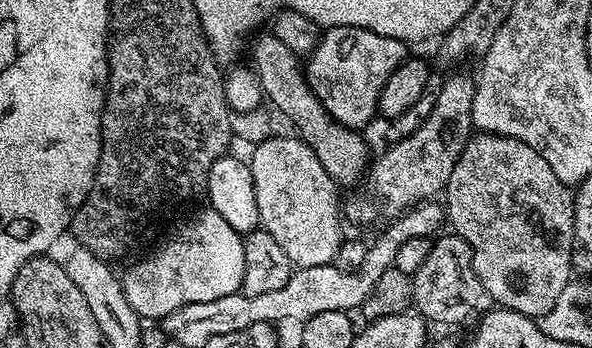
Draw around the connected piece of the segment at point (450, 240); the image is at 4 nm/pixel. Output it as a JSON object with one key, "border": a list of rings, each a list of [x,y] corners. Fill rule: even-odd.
{"border":[[[441,234],[432,241],[425,261],[413,277],[413,303],[426,321],[437,324],[457,324],[465,320],[486,299],[483,286],[475,274],[473,251],[469,243],[456,234]]]}

